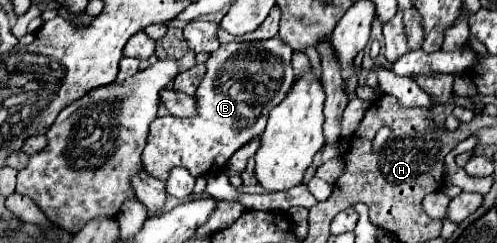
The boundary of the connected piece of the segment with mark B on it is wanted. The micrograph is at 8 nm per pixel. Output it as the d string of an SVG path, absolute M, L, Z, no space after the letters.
M268 38L268 40L258 40L258 42L232 42L232 44L222 44L216 52L210 54L206 62L206 74L200 82L200 88L196 92L196 102L198 102L198 114L194 118L176 118L176 116L162 116L156 118L150 124L150 134L148 134L148 144L144 148L144 166L146 170L160 178L168 178L168 170L174 166L184 166L194 178L196 176L206 176L206 174L218 174L224 170L224 164L228 158L246 142L252 138L260 136L266 128L266 118L268 112L284 100L288 94L292 82L294 82L294 70L290 64L292 48L286 42L280 42L280 38Z

